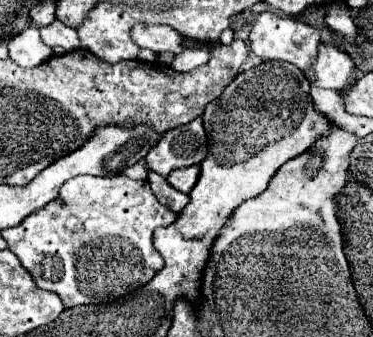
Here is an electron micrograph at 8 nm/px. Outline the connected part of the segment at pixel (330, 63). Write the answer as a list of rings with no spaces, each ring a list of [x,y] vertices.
[[[321,42],[317,60],[313,68],[305,72],[305,78],[319,88],[343,90],[355,72],[357,72],[357,66],[349,52],[345,52],[335,44]]]

